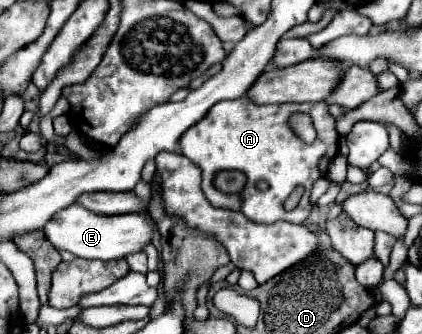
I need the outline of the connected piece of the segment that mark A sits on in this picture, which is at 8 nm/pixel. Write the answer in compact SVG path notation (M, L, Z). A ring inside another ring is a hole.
M247 96L245 98L237 98L237 100L223 100L223 102L217 102L205 118L201 118L193 128L189 128L183 136L181 136L181 152L201 168L203 172L203 194L205 198L217 206L217 208L227 208L227 210L239 210L243 212L247 218L251 218L253 222L275 222L275 220L287 220L287 222L293 222L293 224L303 224L309 214L311 214L311 202L309 202L309 192L311 192L311 186L317 178L323 178L327 174L327 166L329 162L337 156L337 150L339 150L339 134L335 130L335 118L329 114L327 110L327 104L325 102L315 102L315 104L269 104L269 106L259 106L259 104L253 104ZM293 112L309 112L309 116L313 118L313 124L315 124L315 130L317 130L317 140L313 144L305 144L303 140L299 140L287 120ZM219 170L241 170L245 172L247 176L247 184L245 188L239 192L239 194L233 194L229 198L229 194L223 194L219 192L215 186L213 186L213 178ZM259 180L265 180L269 184L269 188L265 192L257 190L255 184ZM295 186L303 186L305 188L305 194L299 202L299 206L293 210L293 212L285 212L283 210L283 202L287 200L287 196L293 192Z

